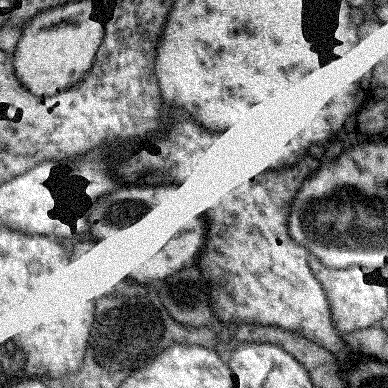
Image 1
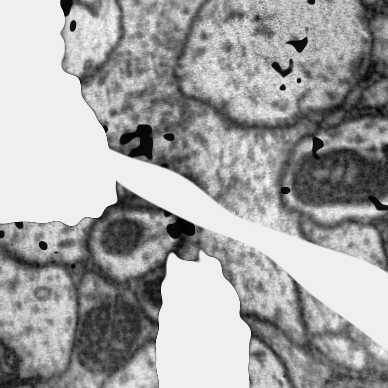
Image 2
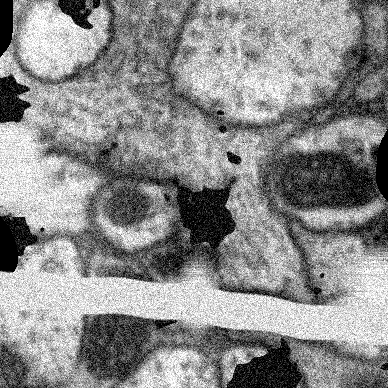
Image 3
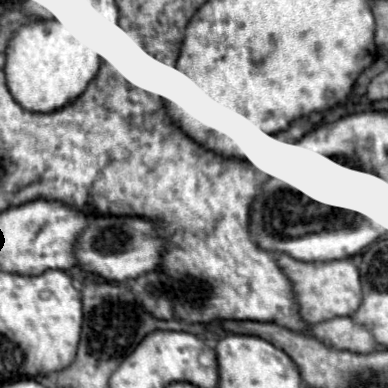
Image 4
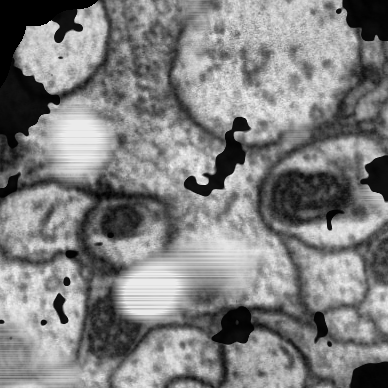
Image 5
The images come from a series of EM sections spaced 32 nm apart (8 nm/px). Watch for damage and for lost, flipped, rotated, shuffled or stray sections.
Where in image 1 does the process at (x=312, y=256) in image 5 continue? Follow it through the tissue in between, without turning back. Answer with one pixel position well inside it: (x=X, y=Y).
(x=358, y=296)

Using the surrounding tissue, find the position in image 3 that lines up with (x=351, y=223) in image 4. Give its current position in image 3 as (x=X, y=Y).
(x=360, y=193)

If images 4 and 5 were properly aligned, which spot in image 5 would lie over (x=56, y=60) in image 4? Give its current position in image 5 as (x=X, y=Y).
(x=66, y=45)

